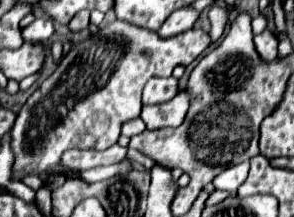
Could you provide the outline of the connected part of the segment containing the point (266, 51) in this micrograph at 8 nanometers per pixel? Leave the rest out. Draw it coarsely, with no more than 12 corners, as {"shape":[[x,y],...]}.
{"shape":[[270,29],[254,37],[264,61],[278,55],[278,39]]}

